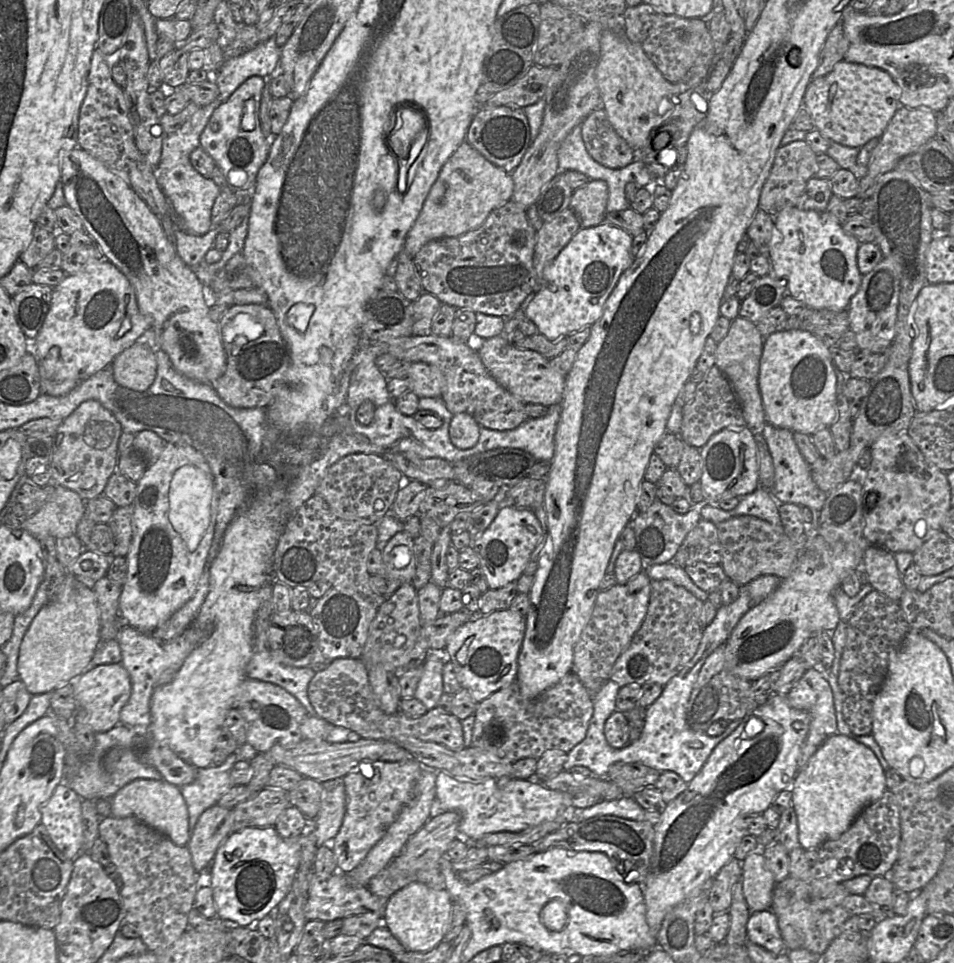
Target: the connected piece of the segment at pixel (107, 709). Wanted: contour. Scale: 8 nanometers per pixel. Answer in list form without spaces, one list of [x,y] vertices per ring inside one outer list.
[[[121,663],[99,665],[69,685],[72,685],[77,709],[85,712],[86,723],[95,733],[108,732],[120,723],[120,711],[131,694],[130,676]]]

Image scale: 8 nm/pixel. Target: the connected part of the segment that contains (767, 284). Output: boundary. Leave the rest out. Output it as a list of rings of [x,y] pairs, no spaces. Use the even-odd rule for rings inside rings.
[[[770,275],[760,277],[741,303],[739,316],[757,324],[771,309],[780,305],[787,293],[786,281]]]

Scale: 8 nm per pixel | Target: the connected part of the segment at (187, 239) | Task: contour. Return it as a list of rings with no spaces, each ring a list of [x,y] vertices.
[[[221,224],[201,236],[189,235],[181,229],[175,230],[175,250],[189,267],[197,267],[204,261],[208,250],[213,247],[216,236],[221,233]]]

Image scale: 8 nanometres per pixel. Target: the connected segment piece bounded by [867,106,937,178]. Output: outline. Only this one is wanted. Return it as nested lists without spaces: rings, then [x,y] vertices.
[[[899,107],[880,137],[867,166],[867,174],[874,178],[893,170],[905,156],[914,153],[926,142],[935,138],[936,114],[930,108]]]

